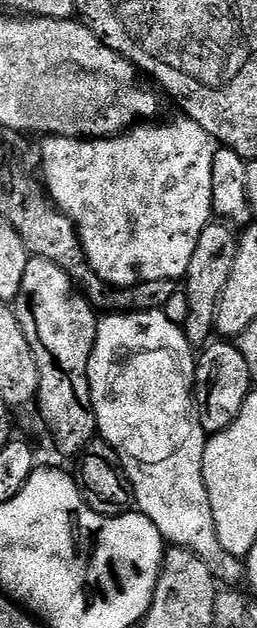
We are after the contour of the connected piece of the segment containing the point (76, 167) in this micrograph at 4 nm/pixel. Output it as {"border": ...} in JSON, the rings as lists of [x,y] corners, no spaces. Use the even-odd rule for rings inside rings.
{"border":[[[177,115],[173,124],[140,122],[118,136],[50,136],[39,145],[39,171],[52,204],[69,216],[80,232],[90,266],[107,284],[128,288],[141,280],[183,279],[202,230],[213,219],[212,166],[218,147],[198,122]]]}

